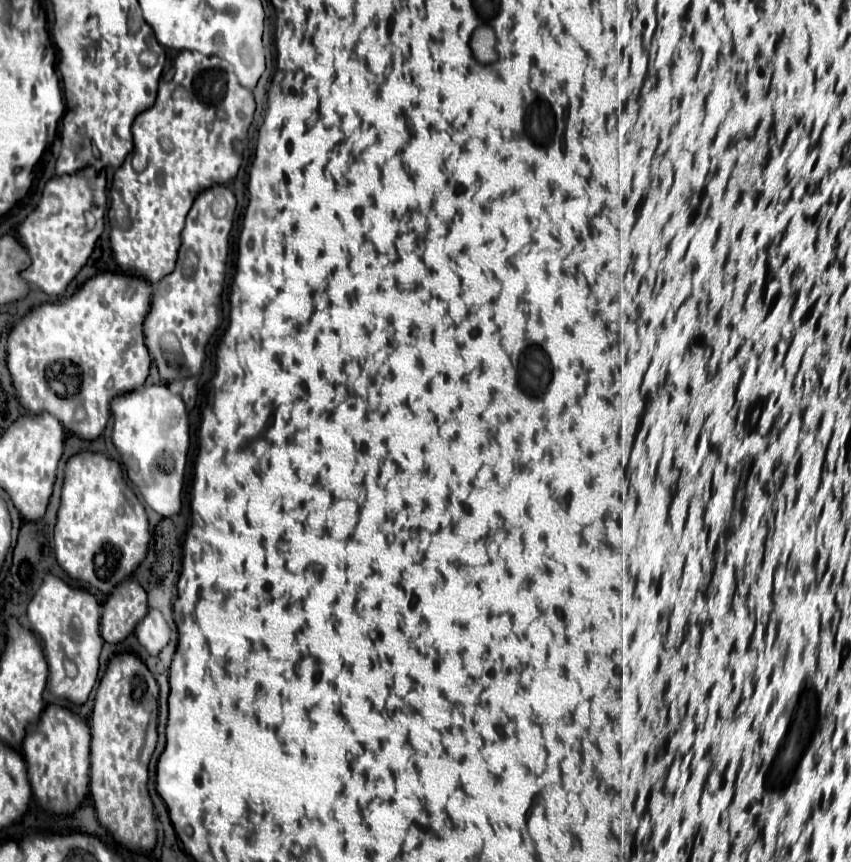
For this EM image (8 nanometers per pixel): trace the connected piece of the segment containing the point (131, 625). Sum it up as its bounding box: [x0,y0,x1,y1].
[101,578,147,644]

